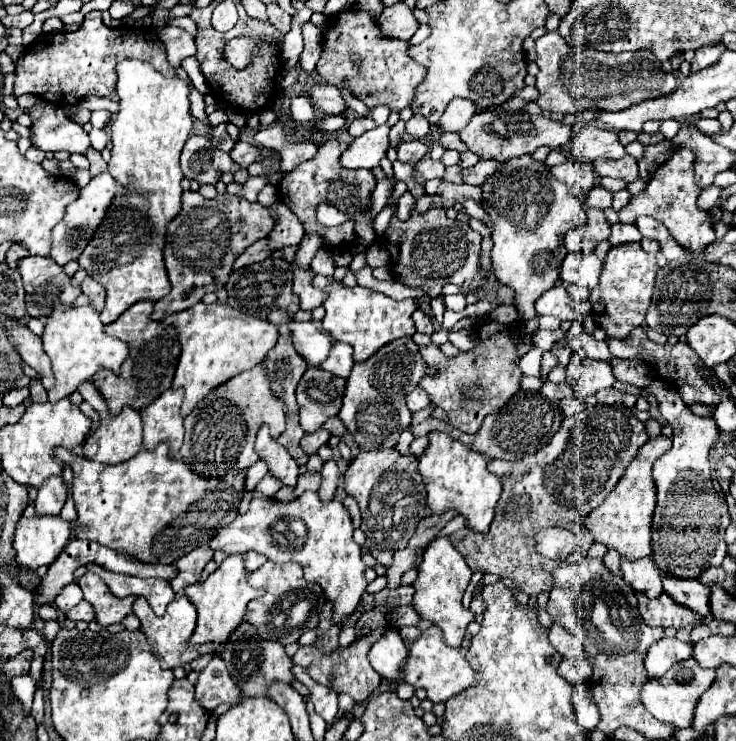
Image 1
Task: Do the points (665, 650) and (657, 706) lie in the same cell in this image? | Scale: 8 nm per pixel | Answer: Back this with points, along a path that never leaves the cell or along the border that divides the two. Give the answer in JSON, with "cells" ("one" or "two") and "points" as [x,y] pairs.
{"cells":"two","points":[[647,678],[663,676],[669,672],[673,665],[693,657]]}

